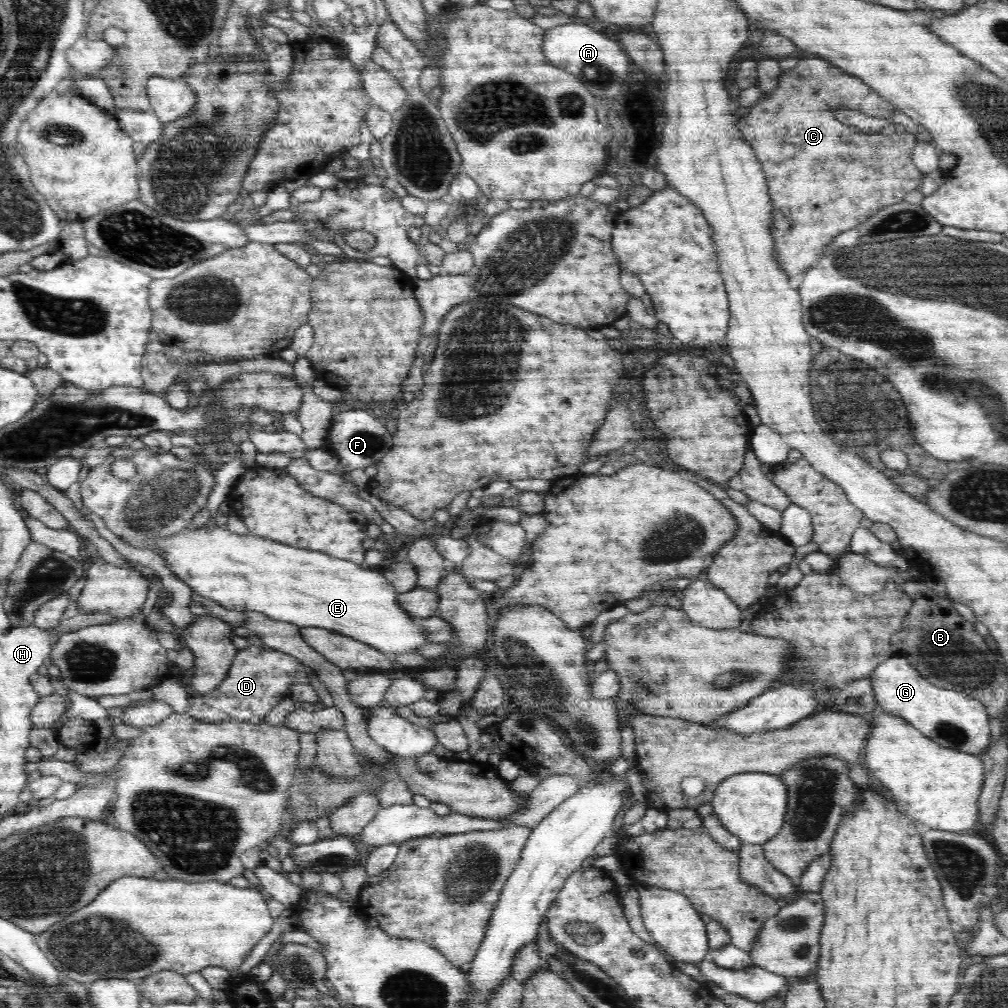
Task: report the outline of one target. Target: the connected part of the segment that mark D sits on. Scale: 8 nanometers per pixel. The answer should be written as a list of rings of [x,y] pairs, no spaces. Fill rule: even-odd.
[[[250,645],[247,648],[238,649],[226,677],[215,686],[212,692],[206,695],[191,695],[190,706],[186,712],[197,722],[221,723],[227,720],[239,720],[258,724],[264,722],[264,718],[282,702],[282,699],[290,695],[291,684],[308,684],[312,676],[315,676],[314,669],[289,654],[276,649],[264,649]]]

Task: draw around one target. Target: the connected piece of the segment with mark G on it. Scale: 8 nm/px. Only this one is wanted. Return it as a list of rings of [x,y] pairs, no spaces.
[[[902,656],[886,657],[871,670],[871,690],[875,702],[886,712],[896,713],[914,725],[924,736],[945,748],[982,756],[990,747],[990,717],[978,699],[970,695],[930,684]]]

